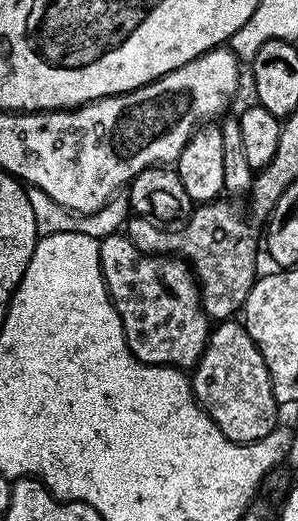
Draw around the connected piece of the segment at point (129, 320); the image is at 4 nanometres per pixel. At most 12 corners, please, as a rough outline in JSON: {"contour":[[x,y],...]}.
{"contour":[[99,238],[130,351],[191,370],[210,318],[191,265]]}

